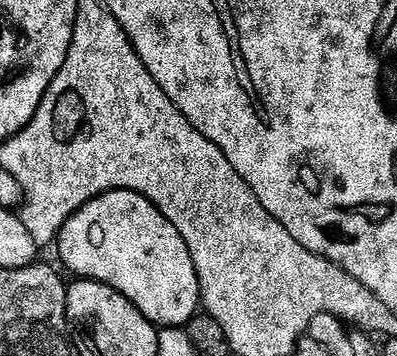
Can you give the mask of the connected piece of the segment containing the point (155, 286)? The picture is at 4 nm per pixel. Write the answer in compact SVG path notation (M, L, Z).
M120 188L90 200L79 212L72 214L72 218L66 220L56 241L57 248L63 262L75 272L75 277L98 280L116 289L124 294L124 298L131 300L155 326L182 328L189 324L193 316L199 315L198 279L192 254L184 238L180 238L180 230L176 230L176 226L172 226L172 222L160 214L152 201L140 194Z

